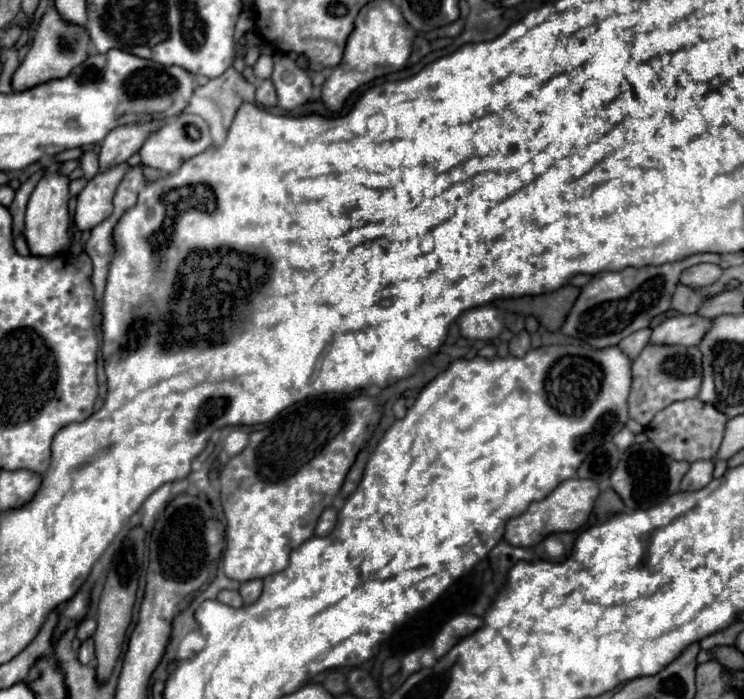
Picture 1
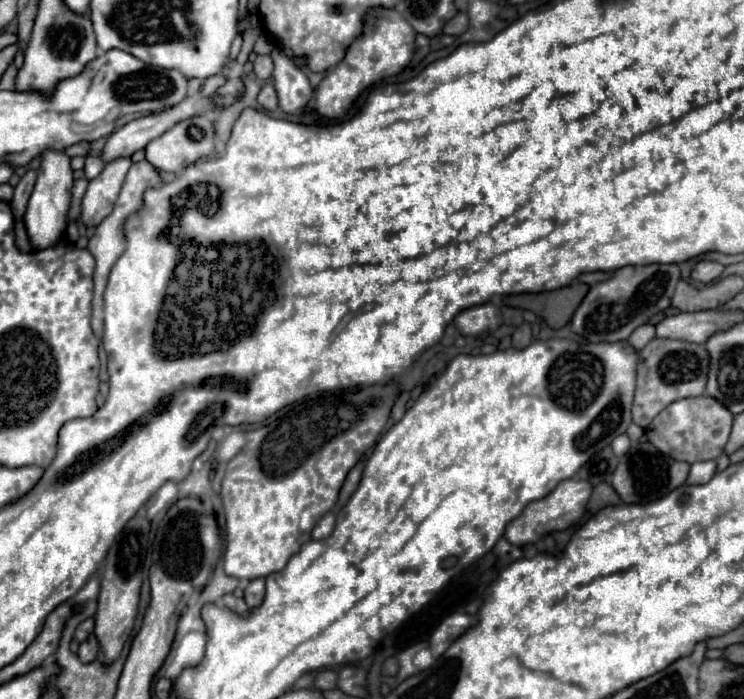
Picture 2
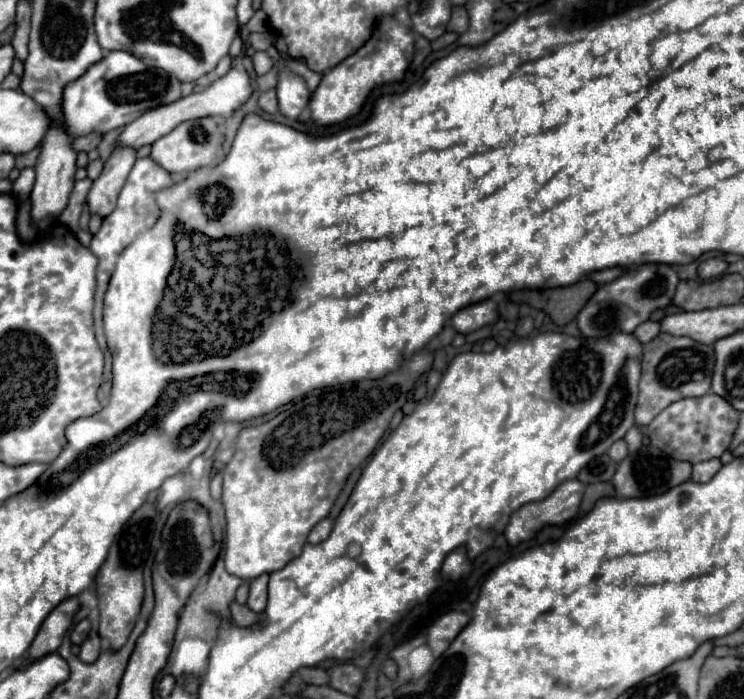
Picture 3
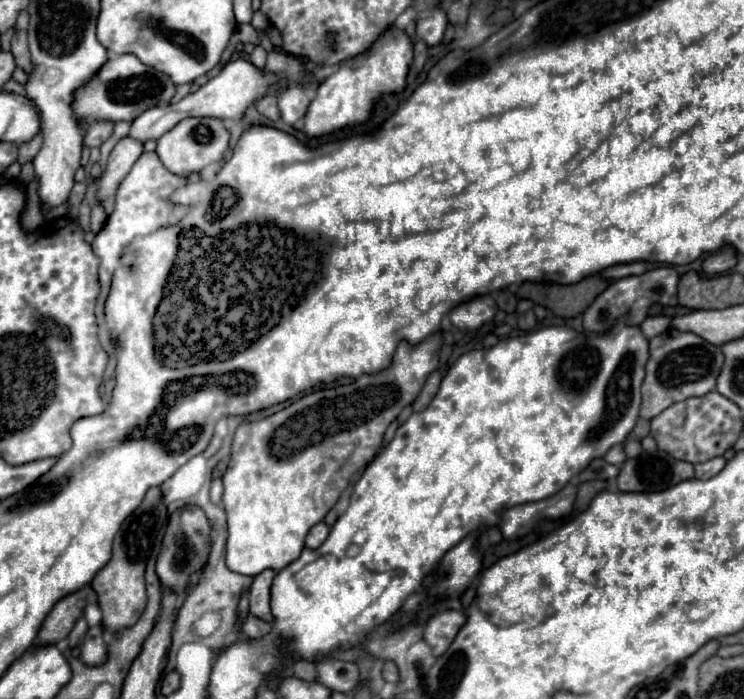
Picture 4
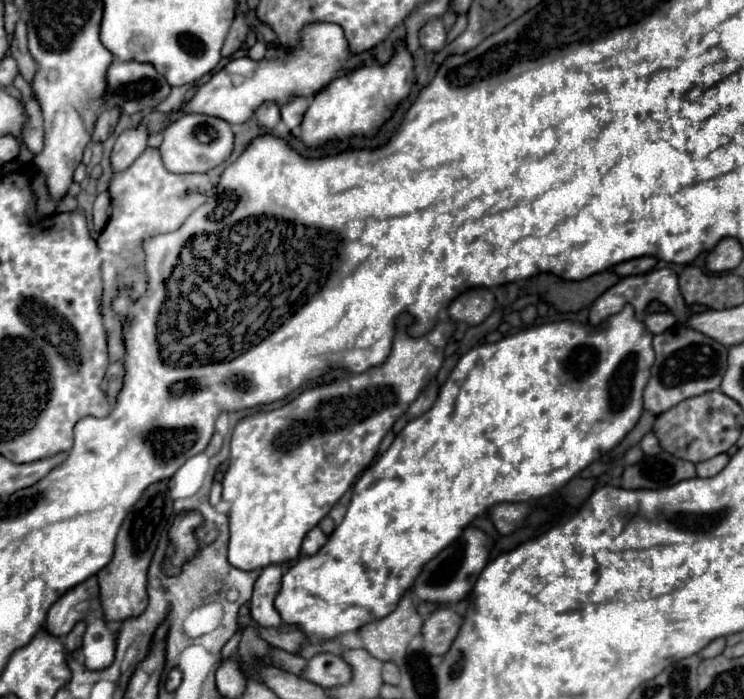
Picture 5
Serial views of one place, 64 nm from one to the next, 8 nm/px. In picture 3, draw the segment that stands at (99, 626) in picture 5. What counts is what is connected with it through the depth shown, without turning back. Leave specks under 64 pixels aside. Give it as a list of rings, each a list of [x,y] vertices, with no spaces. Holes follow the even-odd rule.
[[[92,628],[88,638],[84,640],[84,644],[80,648],[80,660],[92,664],[98,660],[98,656],[100,656],[100,636],[98,636],[98,630]]]

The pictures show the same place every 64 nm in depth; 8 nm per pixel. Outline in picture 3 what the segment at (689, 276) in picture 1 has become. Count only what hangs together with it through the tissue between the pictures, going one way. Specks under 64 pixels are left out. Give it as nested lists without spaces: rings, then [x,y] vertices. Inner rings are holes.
[[[708,258],[708,260],[700,262],[698,274],[700,274],[702,280],[710,280],[710,278],[722,276],[722,272],[726,272],[726,268],[728,268],[726,260],[722,260],[722,258]]]

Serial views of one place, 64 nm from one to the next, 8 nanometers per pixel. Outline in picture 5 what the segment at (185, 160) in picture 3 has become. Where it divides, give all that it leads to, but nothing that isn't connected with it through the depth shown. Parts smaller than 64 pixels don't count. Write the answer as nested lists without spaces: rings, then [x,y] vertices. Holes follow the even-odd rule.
[[[184,114],[162,130],[164,142],[160,146],[164,166],[174,174],[184,172],[208,172],[228,160],[234,150],[234,134],[226,120],[206,114]]]

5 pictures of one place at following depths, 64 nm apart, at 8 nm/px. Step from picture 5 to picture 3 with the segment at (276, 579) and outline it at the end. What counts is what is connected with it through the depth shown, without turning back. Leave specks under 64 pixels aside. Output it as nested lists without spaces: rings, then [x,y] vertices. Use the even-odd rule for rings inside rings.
[[[262,574],[250,582],[250,596],[248,596],[248,608],[256,614],[262,614],[266,610],[266,594],[268,588],[268,574]]]

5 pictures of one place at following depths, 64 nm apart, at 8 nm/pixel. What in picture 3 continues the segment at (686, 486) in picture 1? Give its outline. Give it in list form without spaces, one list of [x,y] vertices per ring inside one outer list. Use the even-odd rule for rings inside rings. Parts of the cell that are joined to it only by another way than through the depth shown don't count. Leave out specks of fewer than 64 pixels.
[[[720,458],[716,460],[706,460],[706,462],[700,462],[694,466],[694,472],[692,472],[692,480],[694,482],[708,482],[718,470],[722,468],[722,462]]]

